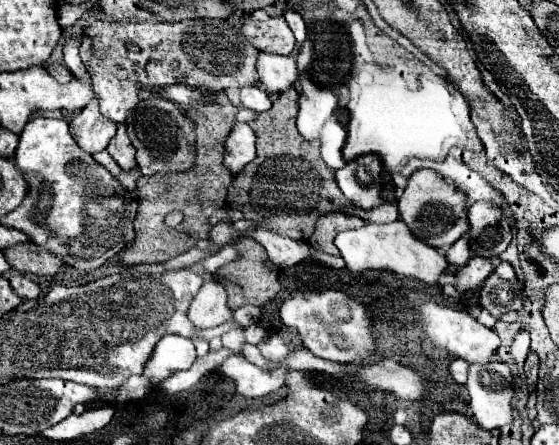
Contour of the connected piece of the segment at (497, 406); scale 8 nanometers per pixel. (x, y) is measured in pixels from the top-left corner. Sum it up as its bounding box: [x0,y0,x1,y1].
[466,361,514,429]

